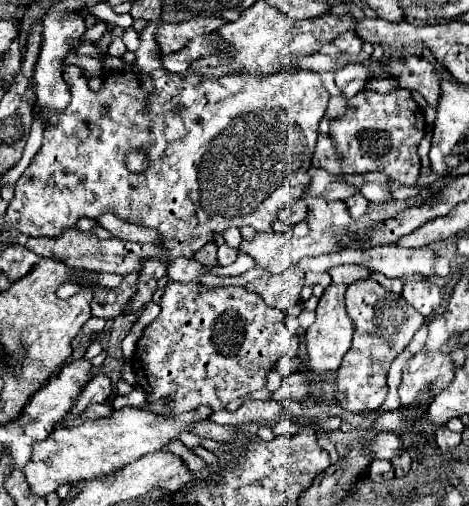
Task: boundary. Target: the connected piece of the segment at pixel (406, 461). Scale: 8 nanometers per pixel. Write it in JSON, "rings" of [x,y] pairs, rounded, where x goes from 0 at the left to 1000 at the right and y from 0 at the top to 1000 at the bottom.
{"rings":[[[864,893],[864,897],[855,897],[851,905],[834,909],[834,917],[838,917],[838,925],[842,925],[842,937],[846,937],[846,945],[851,945],[851,941],[864,941],[864,937],[872,933],[872,921],[876,921],[876,905],[872,905],[872,897]]]}

